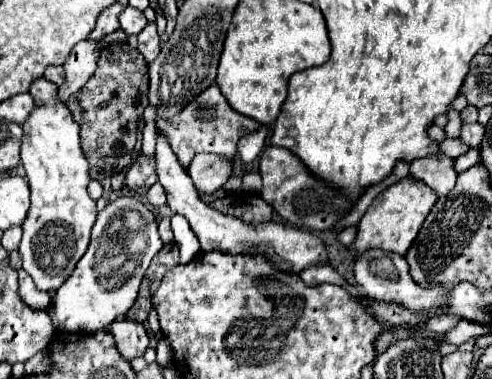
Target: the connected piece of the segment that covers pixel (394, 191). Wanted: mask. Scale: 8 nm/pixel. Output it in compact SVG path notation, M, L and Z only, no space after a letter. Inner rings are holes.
M404 177L398 183L390 185L372 201L372 205L364 213L362 221L358 223L358 239L352 245L352 253L356 255L356 251L384 249L384 251L404 255L408 251L410 243L414 241L420 225L424 223L426 215L430 213L432 205L436 203L436 199L438 199L438 195L428 185L424 185L422 181L418 181L414 177Z

